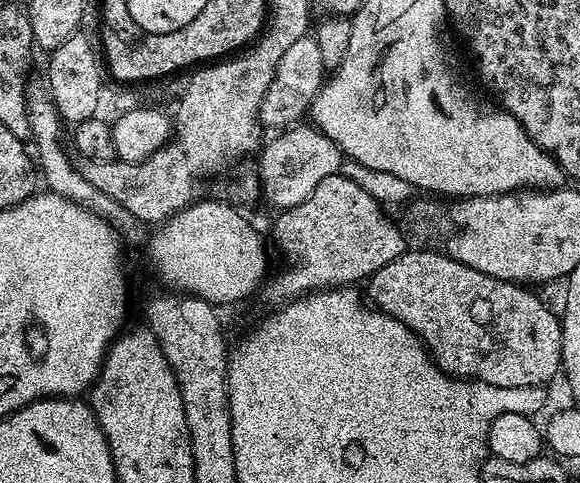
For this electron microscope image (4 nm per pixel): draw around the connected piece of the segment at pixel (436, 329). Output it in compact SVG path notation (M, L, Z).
M410 248L404 253L400 253L395 259L391 259L391 263L387 263L387 267L379 267L379 271L375 271L372 277L368 278L369 285L368 300L372 302L381 312L391 315L395 319L399 319L410 331L416 333L421 338L421 344L429 351L432 364L444 371L448 375L456 375L461 379L472 379L482 381L483 383L491 383L495 387L531 387L532 385L544 386L545 381L549 381L553 376L562 372L561 367L561 322L558 314L553 313L536 297L533 293L528 293L524 284L515 281L504 281L503 279L495 279L491 275L483 275L481 271L475 271L471 267L467 267L454 260L443 251L432 253L429 249L413 249Z

